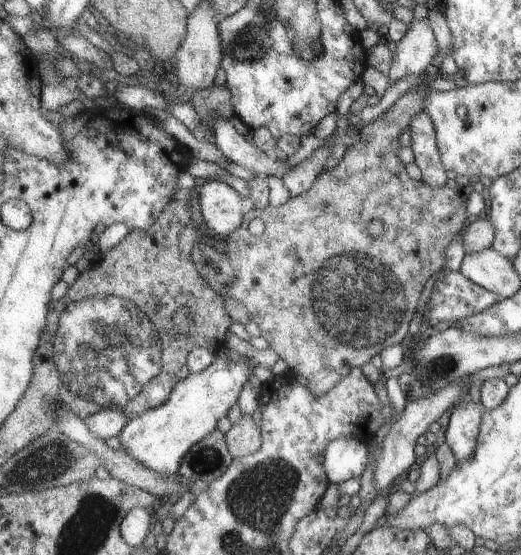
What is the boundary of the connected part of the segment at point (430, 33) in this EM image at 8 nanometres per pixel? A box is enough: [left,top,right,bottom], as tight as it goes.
[389,19,440,85]

